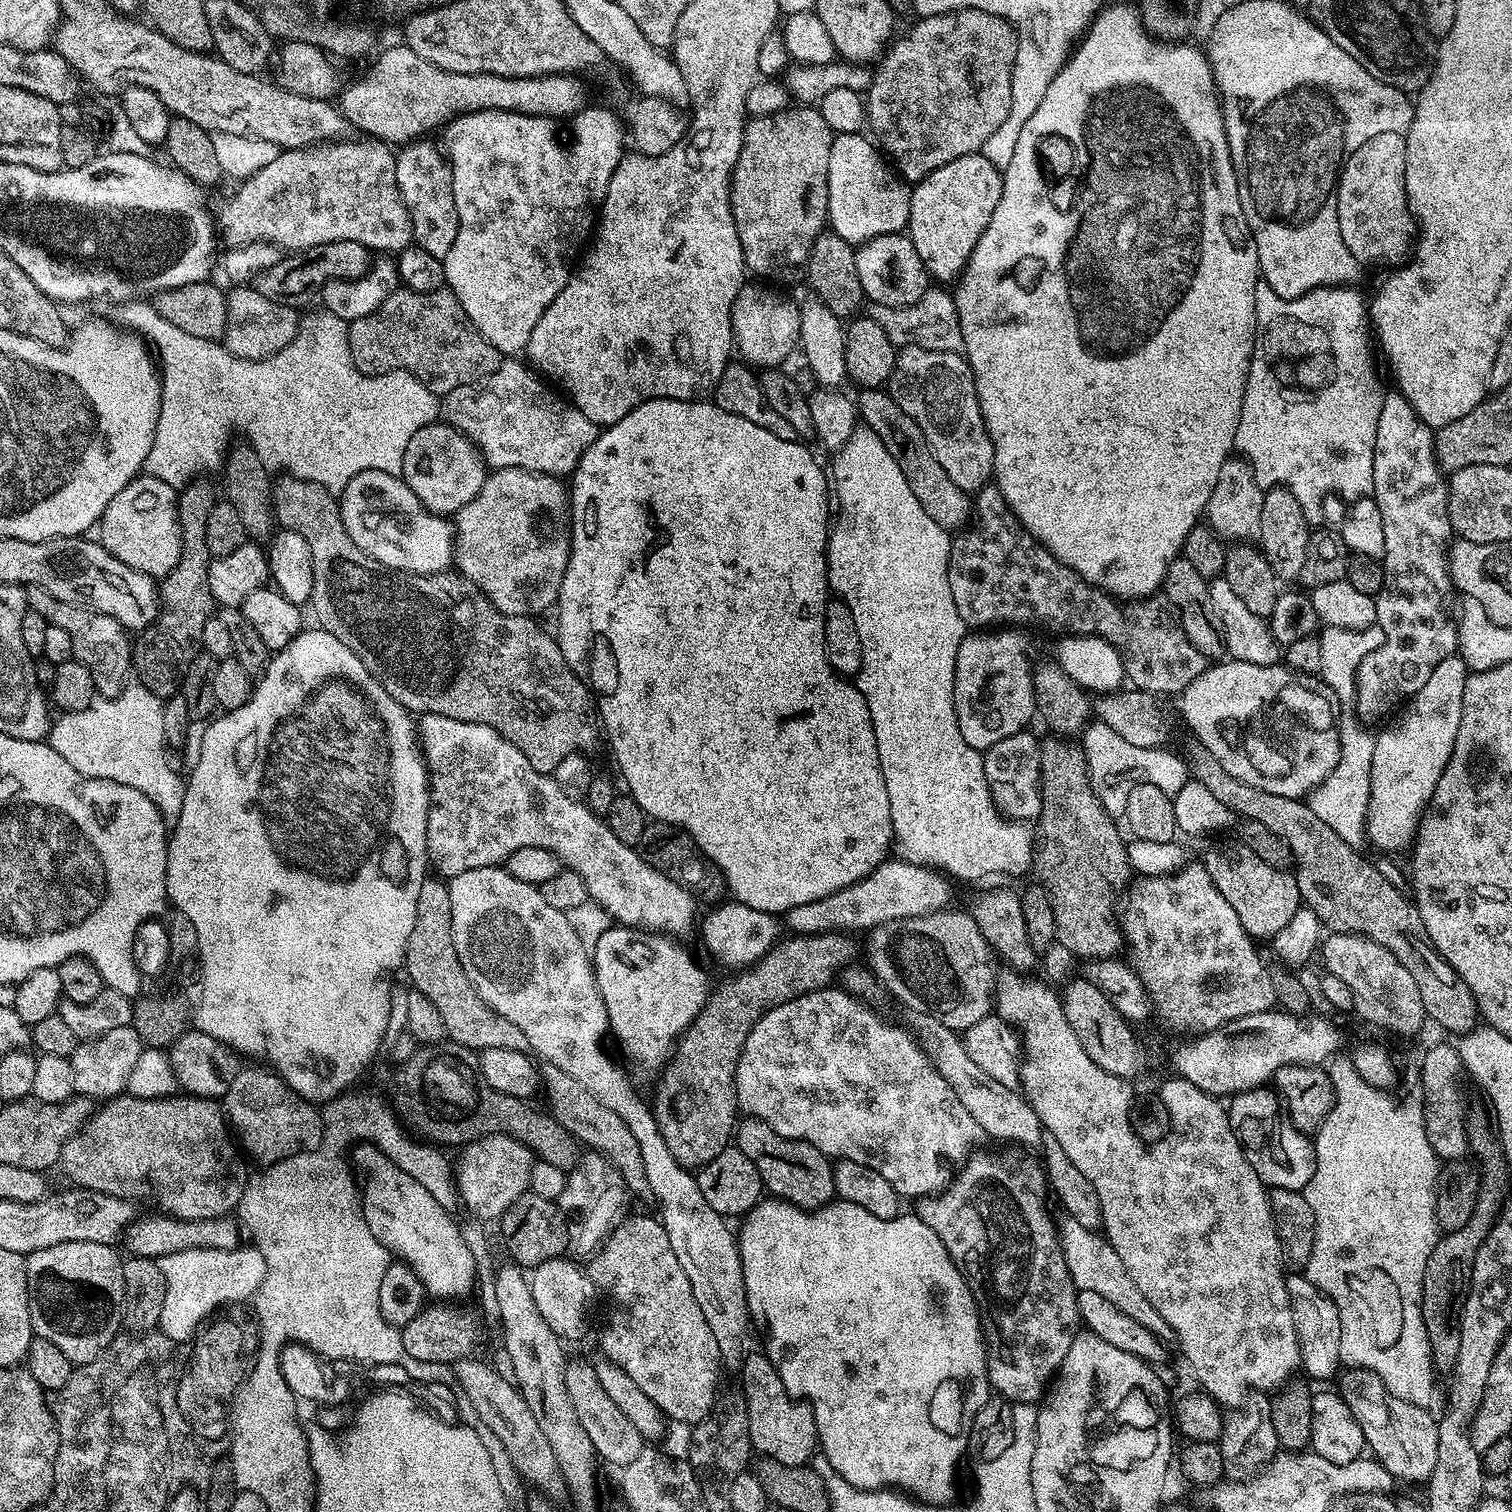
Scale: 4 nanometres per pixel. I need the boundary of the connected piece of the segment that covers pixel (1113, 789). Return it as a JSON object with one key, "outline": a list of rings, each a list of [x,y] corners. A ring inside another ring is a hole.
{"outline":[[[1101,722],[1089,723],[1083,733],[1082,751],[1088,762],[1090,783],[1097,793],[1102,794],[1105,801],[1112,800],[1116,792],[1123,793],[1134,784],[1153,783],[1166,795],[1173,797],[1190,778],[1190,768],[1183,764],[1167,747],[1142,749],[1129,742]],[[1104,792],[1104,794],[1102,793]]]}

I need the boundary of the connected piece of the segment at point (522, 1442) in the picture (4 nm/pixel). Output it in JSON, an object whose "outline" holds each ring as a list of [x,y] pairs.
{"outline":[[[480,1358],[459,1360],[454,1366],[456,1384],[459,1391],[470,1398],[470,1406],[474,1406],[474,1414],[486,1422],[486,1430],[502,1442],[514,1470],[518,1470],[521,1480],[529,1489],[539,1495],[548,1497],[553,1502],[559,1502],[568,1496],[568,1484],[562,1478],[562,1470],[558,1470],[558,1458],[554,1458],[554,1446],[542,1434],[538,1421],[526,1406],[526,1398],[522,1398],[520,1389],[507,1375],[495,1372],[488,1364],[483,1364]]]}

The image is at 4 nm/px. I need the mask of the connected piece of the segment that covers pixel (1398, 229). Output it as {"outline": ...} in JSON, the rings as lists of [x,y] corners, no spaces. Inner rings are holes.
{"outline":[[[1403,133],[1378,134],[1364,142],[1340,172],[1336,191],[1339,230],[1342,242],[1359,263],[1398,256],[1411,245],[1416,231],[1405,194],[1405,154]]]}

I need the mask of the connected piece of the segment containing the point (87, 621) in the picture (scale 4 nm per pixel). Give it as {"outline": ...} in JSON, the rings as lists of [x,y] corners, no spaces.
{"outline":[[[27,585],[26,595],[31,611],[42,614],[48,624],[62,626],[74,645],[74,658],[90,670],[90,678],[94,678],[94,686],[101,697],[119,696],[129,683],[128,671],[134,668],[134,644],[128,641],[129,633],[114,618],[101,612],[93,612],[78,604],[62,602],[54,598],[42,586]]]}

